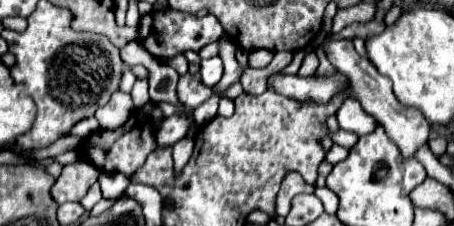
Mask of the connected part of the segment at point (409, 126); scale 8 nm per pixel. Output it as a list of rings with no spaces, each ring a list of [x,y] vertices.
[[[331,41],[325,47],[329,61],[333,63],[333,67],[337,67],[339,73],[343,73],[349,83],[351,83],[351,95],[361,103],[361,107],[373,115],[387,131],[387,135],[395,141],[395,145],[399,147],[401,155],[405,159],[411,159],[419,147],[427,145],[429,141],[429,123],[425,121],[423,113],[419,109],[403,109],[403,105],[397,101],[397,97],[393,95],[393,89],[389,85],[389,79],[383,77],[381,73],[377,73],[377,69],[373,67],[373,63],[369,63],[367,59],[359,57],[353,41]]]

